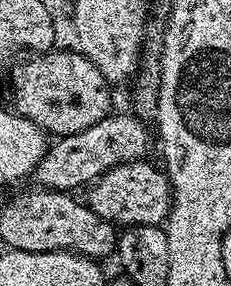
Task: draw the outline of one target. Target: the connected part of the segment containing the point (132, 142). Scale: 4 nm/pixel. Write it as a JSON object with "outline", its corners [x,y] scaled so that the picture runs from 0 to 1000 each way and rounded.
{"outline":[[[476,392],[424,434],[390,434],[355,462],[281,469],[247,479],[242,497],[203,514],[182,559],[147,598],[152,647],[177,664],[268,664],[329,671],[329,661],[377,657],[420,636],[476,587],[511,587],[528,573],[602,566],[636,556],[641,451],[584,399]]]}

